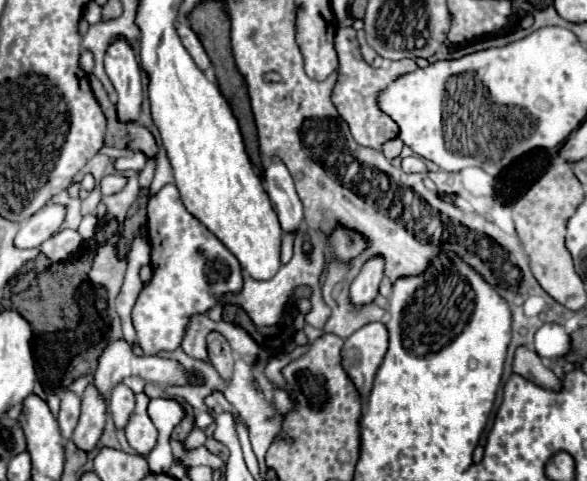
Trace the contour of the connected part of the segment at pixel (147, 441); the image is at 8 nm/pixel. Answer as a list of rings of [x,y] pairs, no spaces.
[[[141,392],[135,396],[135,400],[137,400],[137,408],[135,408],[135,412],[133,412],[133,416],[125,428],[125,434],[127,434],[129,446],[137,454],[147,456],[153,450],[153,446],[157,444],[157,428],[153,426],[151,418],[147,416],[149,398]]]

